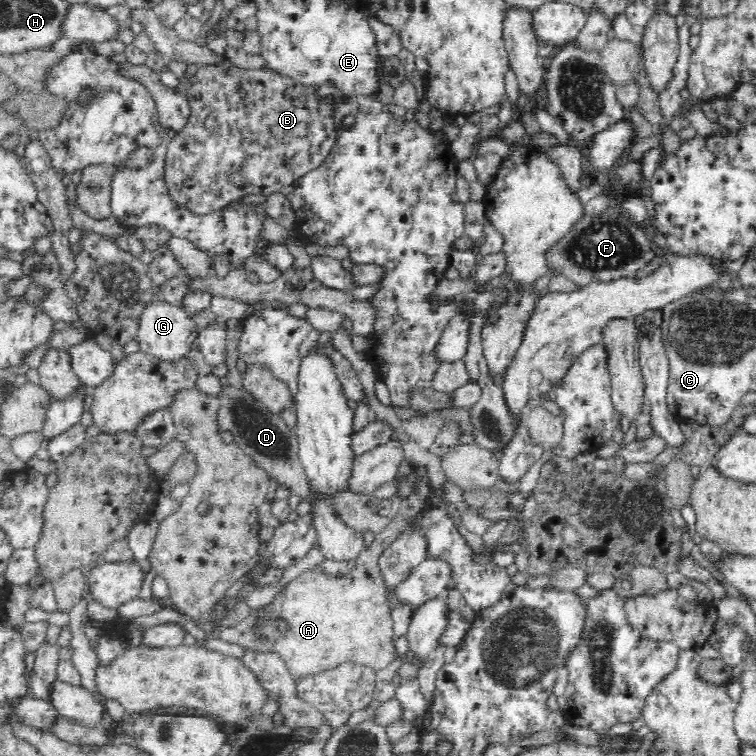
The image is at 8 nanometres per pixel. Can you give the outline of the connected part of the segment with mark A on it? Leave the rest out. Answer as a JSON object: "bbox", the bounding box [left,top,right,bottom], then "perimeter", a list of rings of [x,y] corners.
{"bbox":[214,495,425,680],"perimeter":[[[415,495],[410,496],[401,502],[399,511],[386,530],[375,535],[374,540],[364,548],[348,574],[336,577],[316,570],[303,571],[288,582],[268,605],[256,613],[250,612],[235,627],[218,631],[214,635],[242,647],[276,650],[284,656],[286,666],[295,680],[300,676],[334,671],[345,665],[362,664],[362,667],[372,667],[371,670],[388,666],[395,660],[396,652],[396,632],[390,606],[394,598],[380,570],[380,558],[425,509],[424,502]]]}

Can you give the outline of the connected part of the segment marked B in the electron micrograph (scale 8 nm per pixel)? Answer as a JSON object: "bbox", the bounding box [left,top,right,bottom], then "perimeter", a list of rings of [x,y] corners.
{"bbox":[163,60,335,215],"perimeter":[[[216,60],[206,66],[200,66],[196,73],[192,86],[187,93],[190,103],[190,124],[170,141],[165,154],[165,165],[163,166],[164,184],[169,197],[182,209],[188,210],[194,215],[211,215],[225,212],[226,206],[247,194],[260,194],[269,197],[278,193],[280,188],[290,186],[298,177],[306,174],[309,170],[316,168],[329,154],[335,143],[335,125],[333,124],[332,105],[330,97],[318,97],[316,88],[304,86],[289,77],[281,76],[274,70],[264,68],[242,69],[234,65],[230,60]]]}

